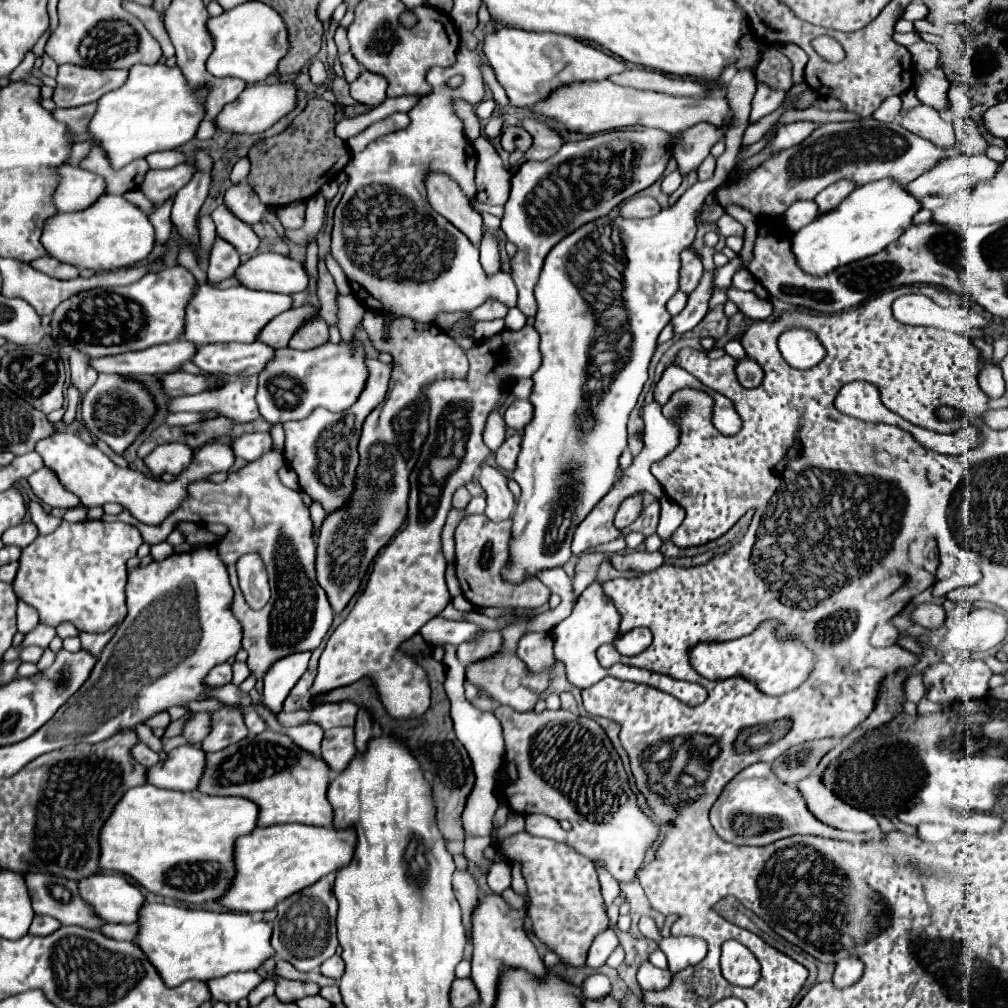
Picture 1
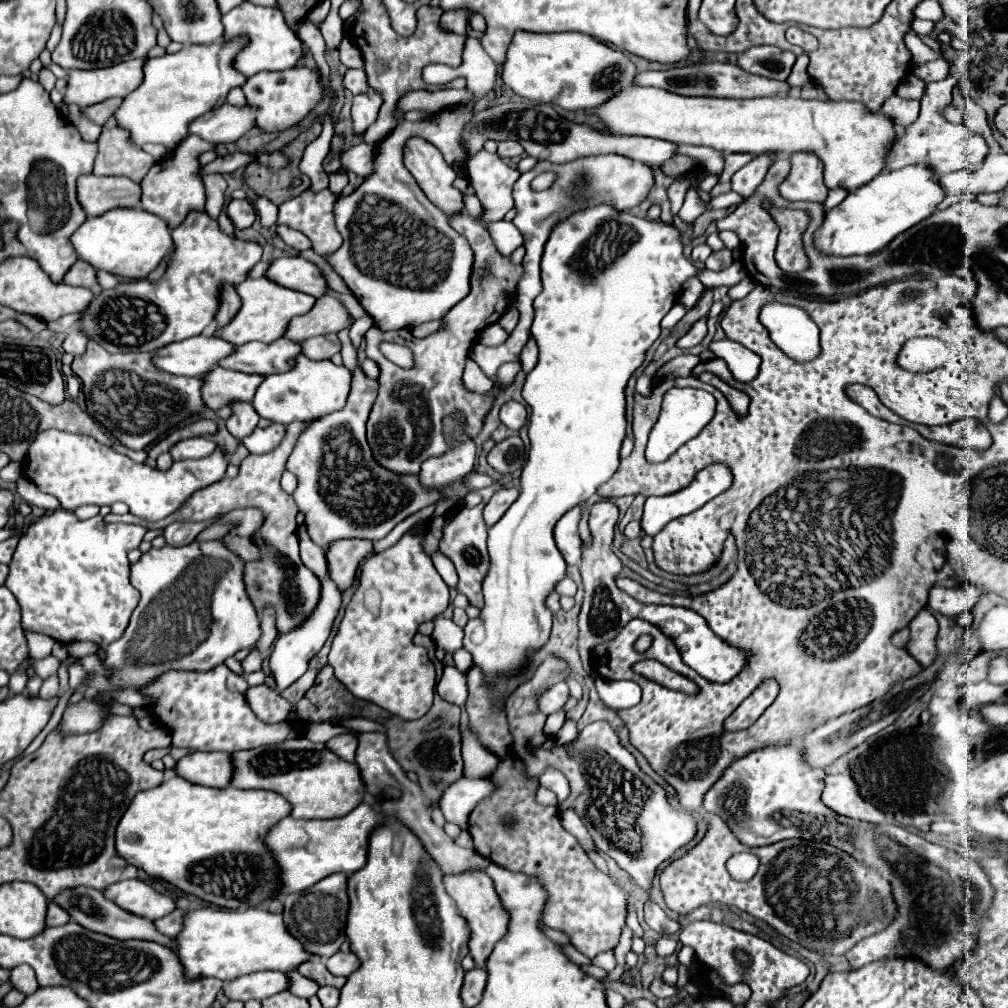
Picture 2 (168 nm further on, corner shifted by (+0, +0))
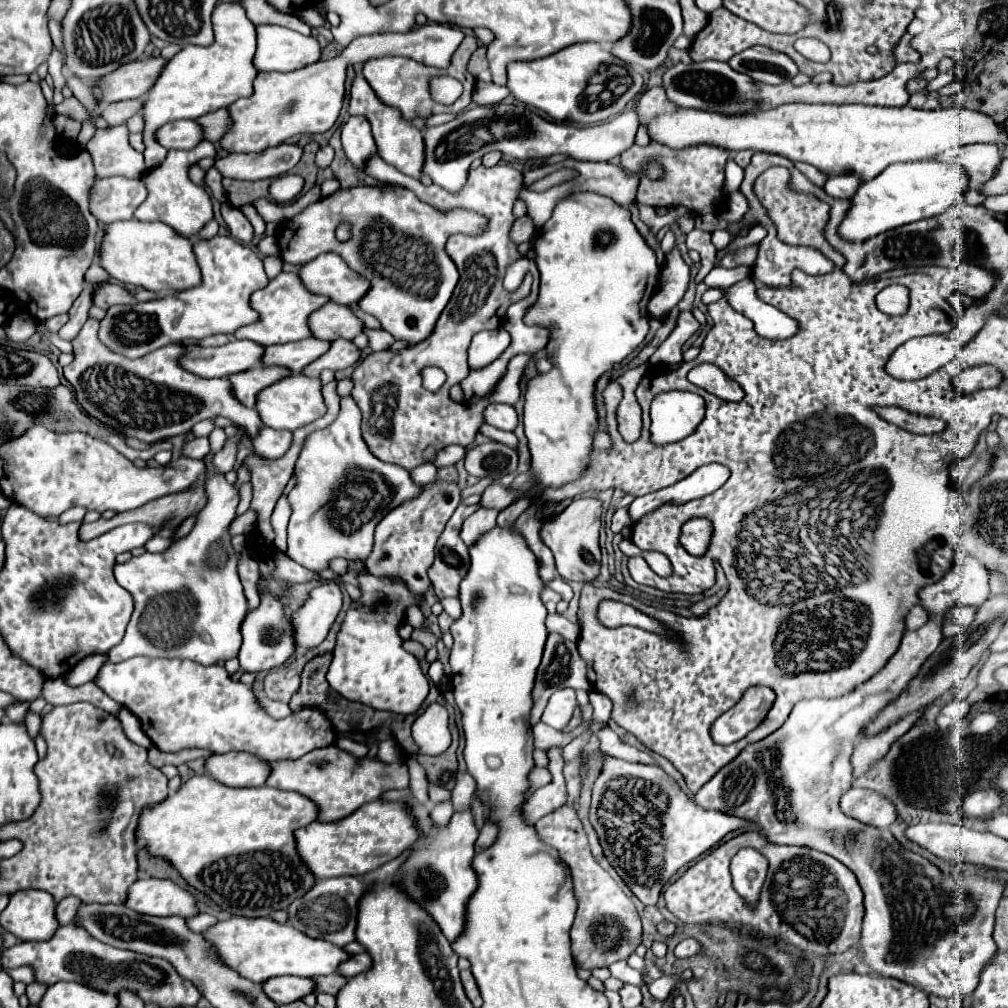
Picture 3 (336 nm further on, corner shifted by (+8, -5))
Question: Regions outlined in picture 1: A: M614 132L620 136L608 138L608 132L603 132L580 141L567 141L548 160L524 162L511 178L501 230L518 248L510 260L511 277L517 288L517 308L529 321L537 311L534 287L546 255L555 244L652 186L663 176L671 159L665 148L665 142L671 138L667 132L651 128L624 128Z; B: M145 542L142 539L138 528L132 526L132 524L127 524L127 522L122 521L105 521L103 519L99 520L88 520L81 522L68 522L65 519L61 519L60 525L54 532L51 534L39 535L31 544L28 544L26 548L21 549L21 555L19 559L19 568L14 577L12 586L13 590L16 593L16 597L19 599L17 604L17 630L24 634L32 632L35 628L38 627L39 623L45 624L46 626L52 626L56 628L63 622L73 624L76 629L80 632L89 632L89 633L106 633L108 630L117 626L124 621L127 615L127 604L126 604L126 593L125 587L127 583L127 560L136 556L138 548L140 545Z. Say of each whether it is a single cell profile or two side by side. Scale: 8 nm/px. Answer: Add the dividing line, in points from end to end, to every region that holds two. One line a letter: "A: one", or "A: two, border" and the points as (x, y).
A: one
B: two, border (19, 600), (22, 599), (35, 610), (39, 622)

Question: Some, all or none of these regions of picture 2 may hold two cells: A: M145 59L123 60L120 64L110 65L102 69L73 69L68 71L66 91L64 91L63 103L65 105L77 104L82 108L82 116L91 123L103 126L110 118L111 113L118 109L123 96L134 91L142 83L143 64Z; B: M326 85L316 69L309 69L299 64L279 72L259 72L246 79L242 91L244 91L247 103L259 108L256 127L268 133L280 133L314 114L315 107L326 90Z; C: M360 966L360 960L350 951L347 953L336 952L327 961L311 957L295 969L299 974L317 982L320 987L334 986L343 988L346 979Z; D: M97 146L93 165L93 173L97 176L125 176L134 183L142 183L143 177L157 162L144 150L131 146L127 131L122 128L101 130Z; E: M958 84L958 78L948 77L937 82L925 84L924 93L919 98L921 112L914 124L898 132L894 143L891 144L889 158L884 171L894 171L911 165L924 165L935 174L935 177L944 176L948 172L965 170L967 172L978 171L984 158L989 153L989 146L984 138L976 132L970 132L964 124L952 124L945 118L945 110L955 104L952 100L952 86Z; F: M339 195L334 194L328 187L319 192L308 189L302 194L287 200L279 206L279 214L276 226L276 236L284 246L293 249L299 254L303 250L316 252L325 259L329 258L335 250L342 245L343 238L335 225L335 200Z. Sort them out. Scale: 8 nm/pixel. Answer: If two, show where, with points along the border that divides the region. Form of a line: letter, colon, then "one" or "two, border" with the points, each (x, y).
A: two, border (122, 98), (119, 96), (108, 97), (97, 103), (87, 105), (82, 109)
B: one
C: two, border (325, 961), (324, 965), (330, 972), (346, 977)
D: one
E: one
F: two, border (277, 225), (287, 225), (301, 231), (311, 241), (311, 248)

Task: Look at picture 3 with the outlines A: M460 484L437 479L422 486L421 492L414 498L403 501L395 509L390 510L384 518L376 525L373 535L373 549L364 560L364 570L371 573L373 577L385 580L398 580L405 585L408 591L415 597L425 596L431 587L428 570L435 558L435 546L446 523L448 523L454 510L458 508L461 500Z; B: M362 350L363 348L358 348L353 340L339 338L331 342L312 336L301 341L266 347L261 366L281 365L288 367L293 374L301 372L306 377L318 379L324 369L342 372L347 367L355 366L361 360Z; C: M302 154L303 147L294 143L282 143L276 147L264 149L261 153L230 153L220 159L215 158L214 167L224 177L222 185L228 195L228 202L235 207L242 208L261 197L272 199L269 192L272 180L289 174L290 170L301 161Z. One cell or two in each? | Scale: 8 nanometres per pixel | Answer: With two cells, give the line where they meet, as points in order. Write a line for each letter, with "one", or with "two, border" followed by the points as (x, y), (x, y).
A: one
B: two, border (331, 342), (326, 352), (300, 371)
C: two, border (224, 178), (230, 177), (243, 180), (269, 178), (271, 180)

